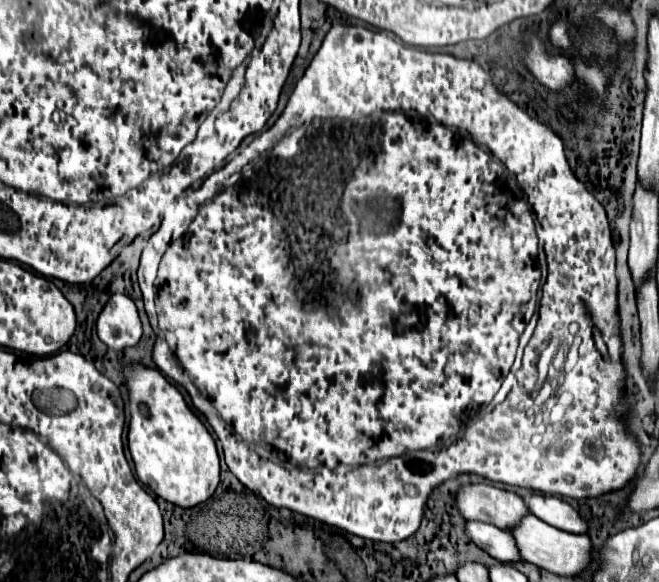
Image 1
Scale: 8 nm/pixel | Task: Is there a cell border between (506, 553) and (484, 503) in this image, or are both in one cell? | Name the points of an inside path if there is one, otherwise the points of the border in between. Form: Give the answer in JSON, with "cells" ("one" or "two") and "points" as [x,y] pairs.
{"cells":"two","points":[[467,521],[479,520],[482,522],[487,522],[488,524],[493,524],[494,526],[501,528],[502,530],[510,531]]}

